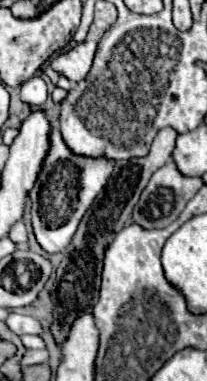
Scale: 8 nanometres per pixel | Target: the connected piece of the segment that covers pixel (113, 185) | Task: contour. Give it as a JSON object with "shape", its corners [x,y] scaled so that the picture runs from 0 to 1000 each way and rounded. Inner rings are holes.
{"shape":[[[802,331],[754,352],[734,388],[725,388],[705,415],[647,415],[647,420],[570,425],[551,436],[551,451],[522,472],[522,483],[502,488],[502,499],[464,514],[464,525],[444,530],[444,541],[406,562],[406,572],[396,572],[396,583],[386,583],[386,593],[377,593],[377,604],[367,604],[348,635],[338,635],[348,646],[319,646],[309,682],[271,703],[261,756],[242,766],[251,793],[261,793],[251,877],[261,877],[280,903],[309,898],[357,835],[377,835],[406,819],[435,819],[444,803],[464,798],[473,761],[483,761],[483,714],[493,714],[502,651],[541,635],[551,614],[580,609],[628,583],[638,551],[647,551],[696,488],[715,483],[725,462],[773,436],[792,436],[802,425],[831,420],[831,394],[850,388],[850,362],[860,362],[860,346],[831,341],[821,331]]]}

